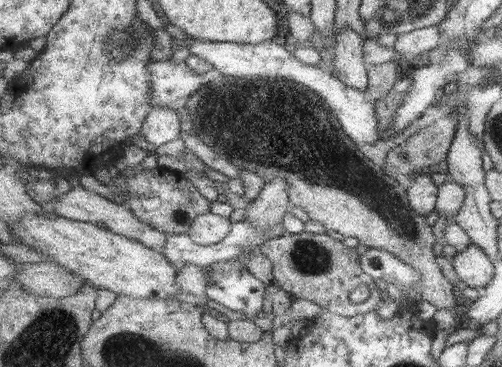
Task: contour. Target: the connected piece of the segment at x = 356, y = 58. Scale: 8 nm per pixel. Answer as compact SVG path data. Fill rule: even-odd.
M346 28L337 36L337 44L332 53L332 66L334 77L346 85L368 93L369 69L364 63L364 43L362 35Z

